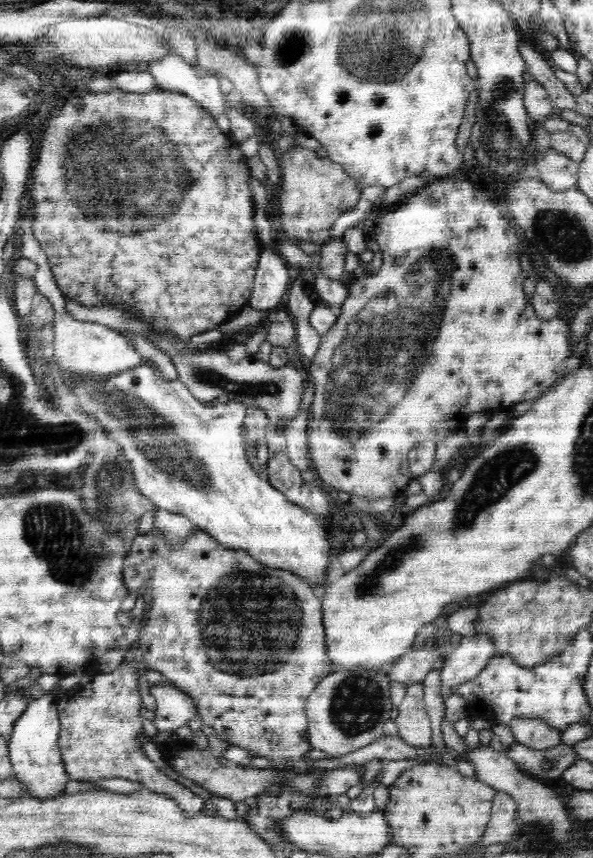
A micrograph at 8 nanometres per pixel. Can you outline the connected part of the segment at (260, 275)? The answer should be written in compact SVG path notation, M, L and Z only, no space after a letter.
M264 247L255 272L255 280L248 305L256 310L279 308L282 296L290 288L290 270L280 253Z

